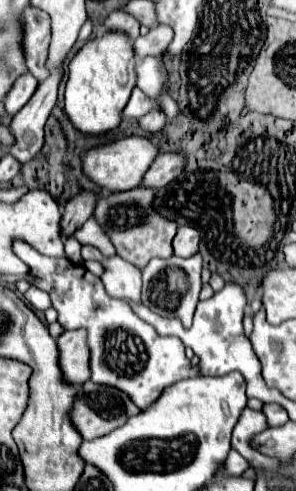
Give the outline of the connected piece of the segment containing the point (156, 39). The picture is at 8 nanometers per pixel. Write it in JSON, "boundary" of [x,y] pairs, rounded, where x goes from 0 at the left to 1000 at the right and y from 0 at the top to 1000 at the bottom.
{"boundary":[[[530,51],[517,55],[490,75],[456,79],[456,112],[463,116],[551,116],[564,96],[584,84],[584,63],[571,51]]]}

